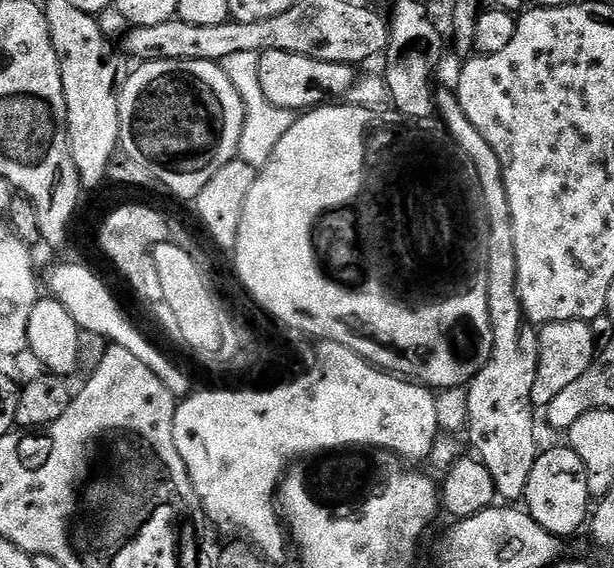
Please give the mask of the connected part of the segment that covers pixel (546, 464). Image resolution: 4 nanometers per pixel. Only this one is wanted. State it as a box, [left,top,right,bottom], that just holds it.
[525,445,593,537]

